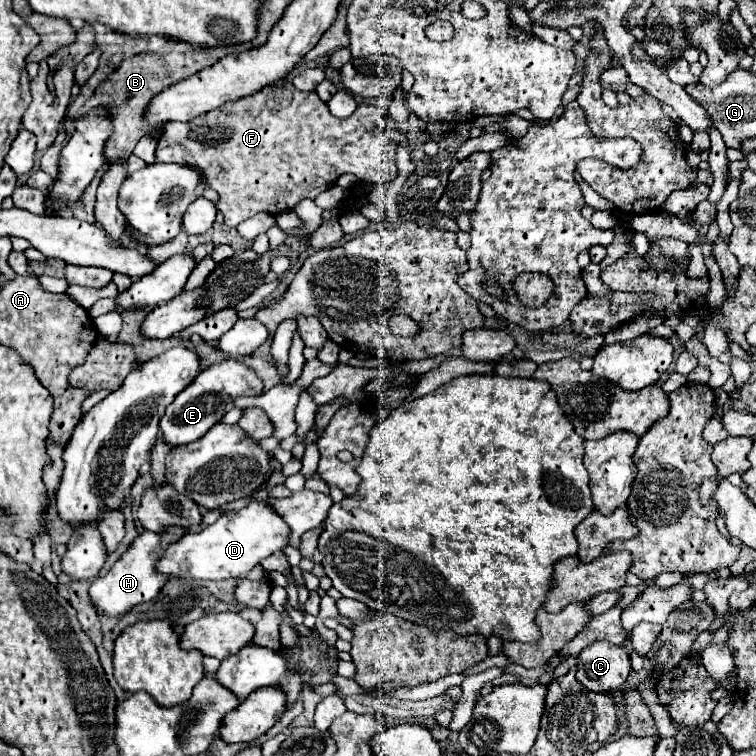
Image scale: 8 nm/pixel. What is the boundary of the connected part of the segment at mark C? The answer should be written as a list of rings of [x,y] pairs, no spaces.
[[[598,642],[586,646],[578,656],[578,682],[592,692],[618,690],[626,682],[628,674],[630,658],[622,646]]]

